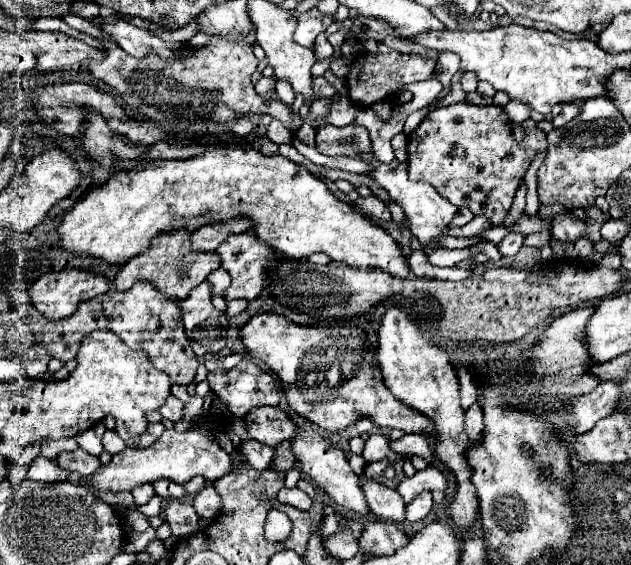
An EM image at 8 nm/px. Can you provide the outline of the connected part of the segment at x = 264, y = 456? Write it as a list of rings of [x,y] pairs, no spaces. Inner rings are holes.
[[[248,440],[242,444],[244,460],[256,470],[264,470],[264,468],[272,466],[272,452],[274,452],[274,448],[268,448],[266,444],[260,444],[256,440]]]

